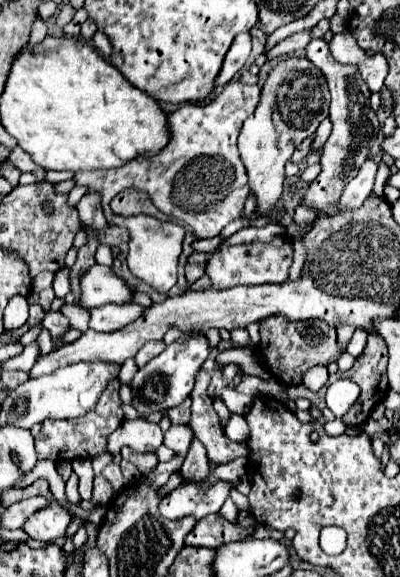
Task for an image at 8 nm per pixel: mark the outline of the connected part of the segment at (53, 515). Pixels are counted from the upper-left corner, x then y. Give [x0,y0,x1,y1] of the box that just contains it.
[23,502,73,542]

